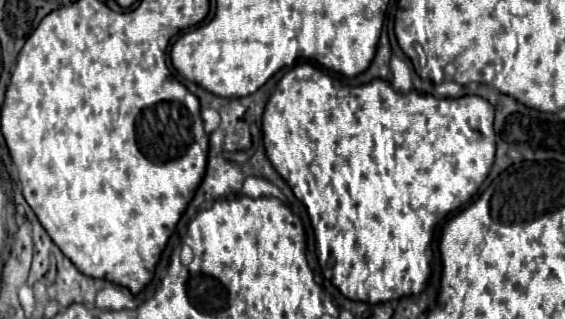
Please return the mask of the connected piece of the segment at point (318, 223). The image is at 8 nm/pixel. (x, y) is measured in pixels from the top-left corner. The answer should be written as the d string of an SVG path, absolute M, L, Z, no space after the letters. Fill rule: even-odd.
M300 63L284 73L280 83L276 85L276 91L266 103L264 117L262 117L262 135L264 135L264 147L266 155L272 163L272 167L280 173L280 177L290 185L296 199L300 199L310 215L310 223L314 227L318 261L325 279L331 281L340 289L340 293L352 301L364 301L364 303L386 303L396 301L402 297L418 295L426 289L430 275L432 275L432 239L436 227L454 211L458 211L462 205L466 205L480 189L484 179L488 177L488 171L494 163L496 153L496 133L493 128L494 107L476 95L464 95L460 99L436 99L432 95L424 95L418 91L410 91L406 95L396 93L390 83L382 79L374 79L360 87L348 87L340 81L334 81L328 73L324 73L320 67L312 63ZM332 267L333 272L326 272Z

